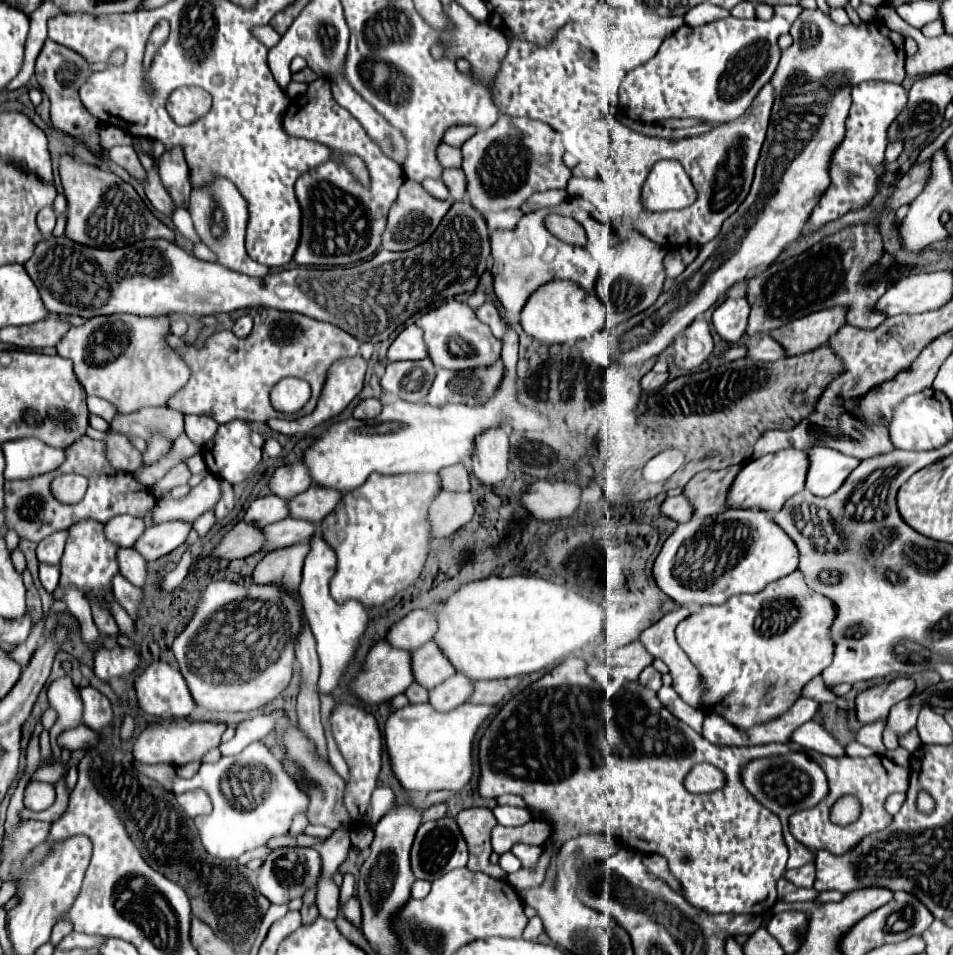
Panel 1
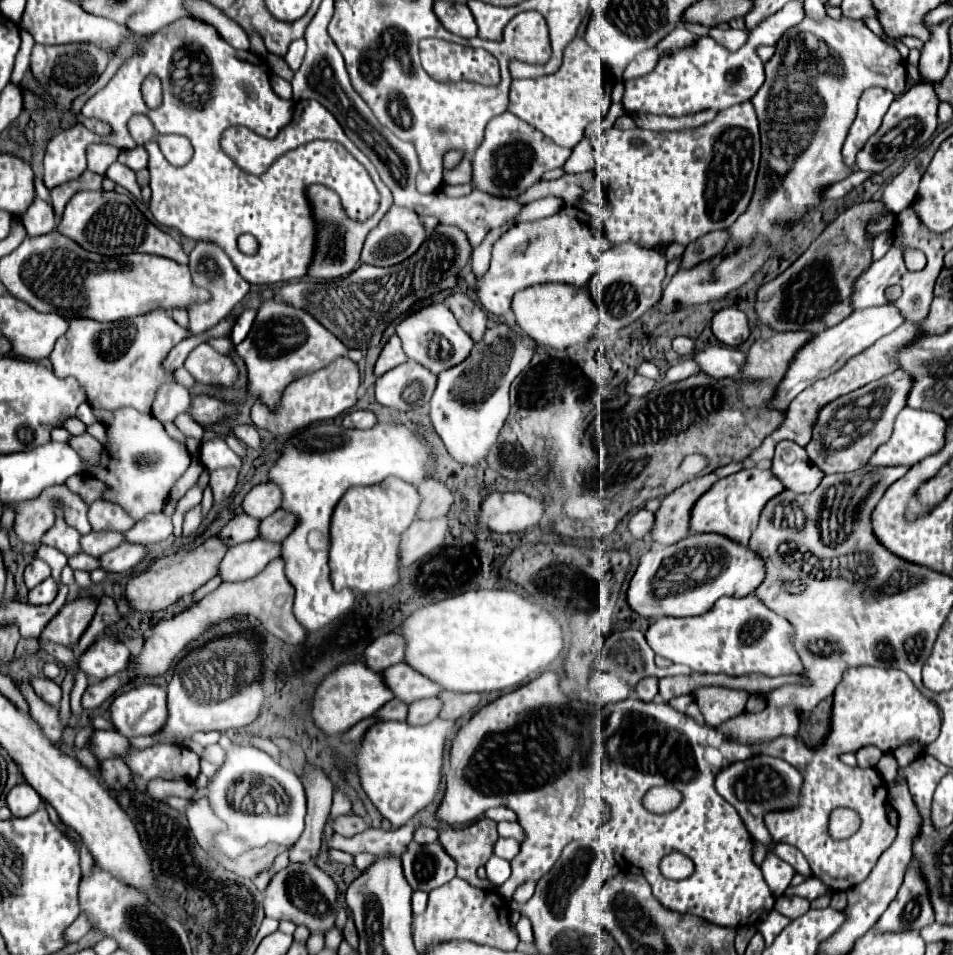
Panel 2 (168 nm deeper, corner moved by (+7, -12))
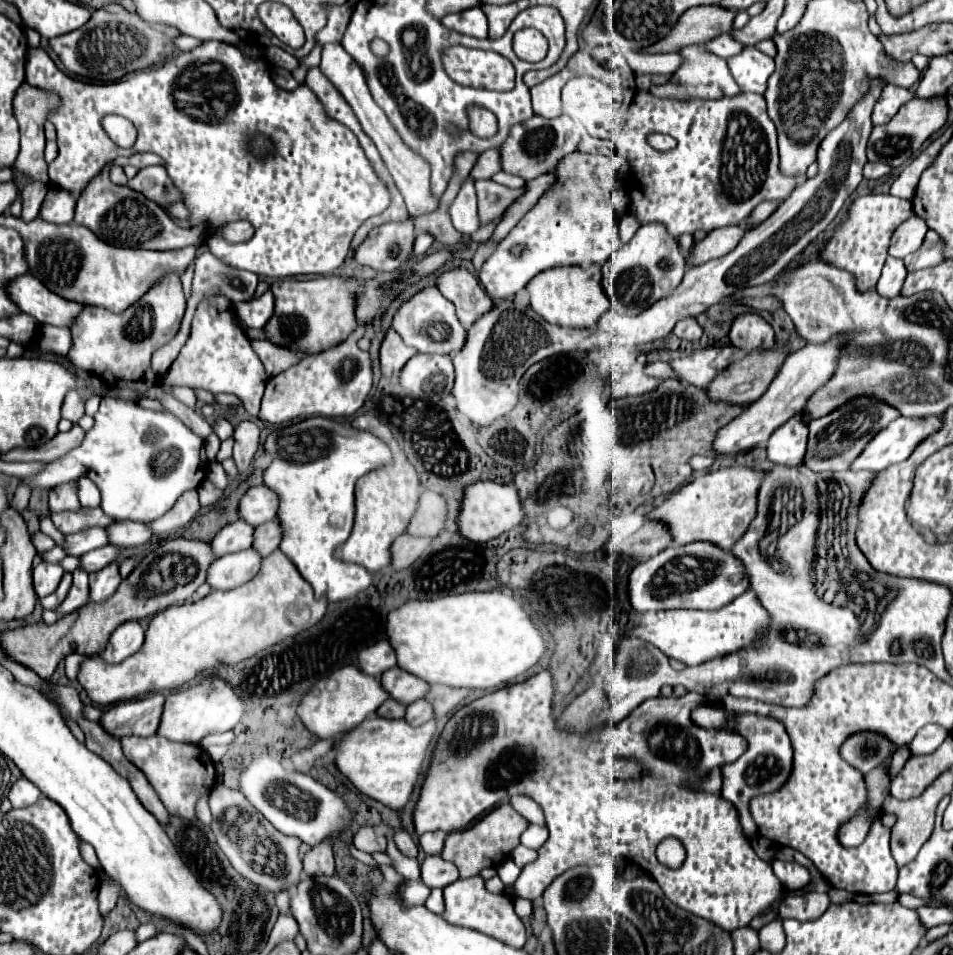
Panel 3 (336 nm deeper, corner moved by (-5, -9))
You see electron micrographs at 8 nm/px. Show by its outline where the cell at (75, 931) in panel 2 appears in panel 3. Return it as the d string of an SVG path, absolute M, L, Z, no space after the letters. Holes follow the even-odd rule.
M106 877L106 879L100 883L98 901L100 901L100 913L102 913L102 915L108 915L108 913L114 909L114 905L116 905L120 893L122 893L122 889L120 889L120 885L118 885L114 879Z

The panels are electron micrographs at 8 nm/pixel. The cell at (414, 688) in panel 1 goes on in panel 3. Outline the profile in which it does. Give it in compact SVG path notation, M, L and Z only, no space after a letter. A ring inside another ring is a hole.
M388 699L388 701L384 701L384 703L378 707L376 715L378 715L378 717L384 717L384 719L402 719L402 717L404 717L404 711L406 711L406 707L402 707L398 701Z

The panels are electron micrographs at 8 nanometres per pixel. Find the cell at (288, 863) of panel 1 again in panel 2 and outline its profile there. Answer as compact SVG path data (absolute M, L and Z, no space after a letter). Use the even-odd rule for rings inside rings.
M288 864L284 870L276 872L270 884L264 890L264 912L268 918L292 920L294 924L304 924L310 932L326 934L334 926L338 902L336 902L336 884L322 872L316 864Z

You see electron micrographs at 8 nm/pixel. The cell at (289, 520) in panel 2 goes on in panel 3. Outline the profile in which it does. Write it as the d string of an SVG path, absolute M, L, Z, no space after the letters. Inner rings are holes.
M276 519L268 521L268 523L264 523L264 525L260 525L260 527L254 529L254 543L252 543L252 547L262 557L266 557L274 549L278 549L280 541L282 541L282 531L280 531L280 525L278 525Z

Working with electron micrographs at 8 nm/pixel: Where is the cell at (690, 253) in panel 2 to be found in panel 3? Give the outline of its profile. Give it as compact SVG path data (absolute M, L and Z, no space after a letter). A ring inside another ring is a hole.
M764 201L764 203L760 203L760 205L754 209L752 217L754 217L756 221L764 221L764 219L768 219L768 217L778 209L778 205L780 205L780 201Z

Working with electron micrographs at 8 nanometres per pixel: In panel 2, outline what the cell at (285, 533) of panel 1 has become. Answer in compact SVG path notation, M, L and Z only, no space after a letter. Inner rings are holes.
M264 538L232 546L220 564L220 578L224 582L238 582L260 574L274 558L282 556L282 544Z

